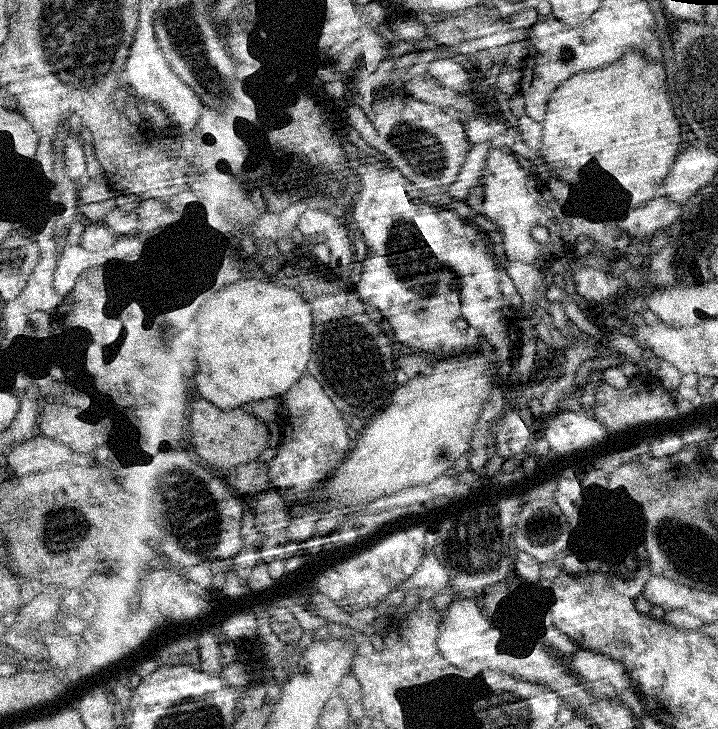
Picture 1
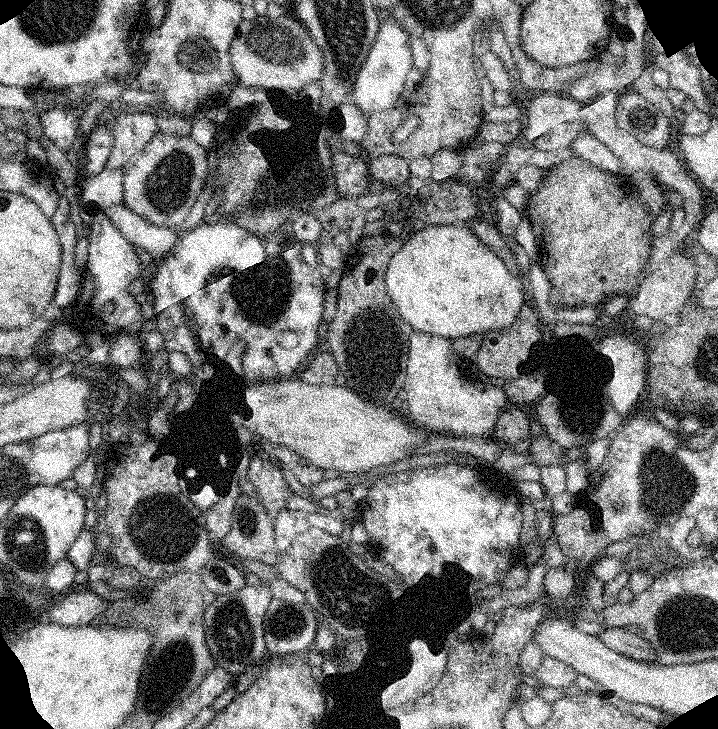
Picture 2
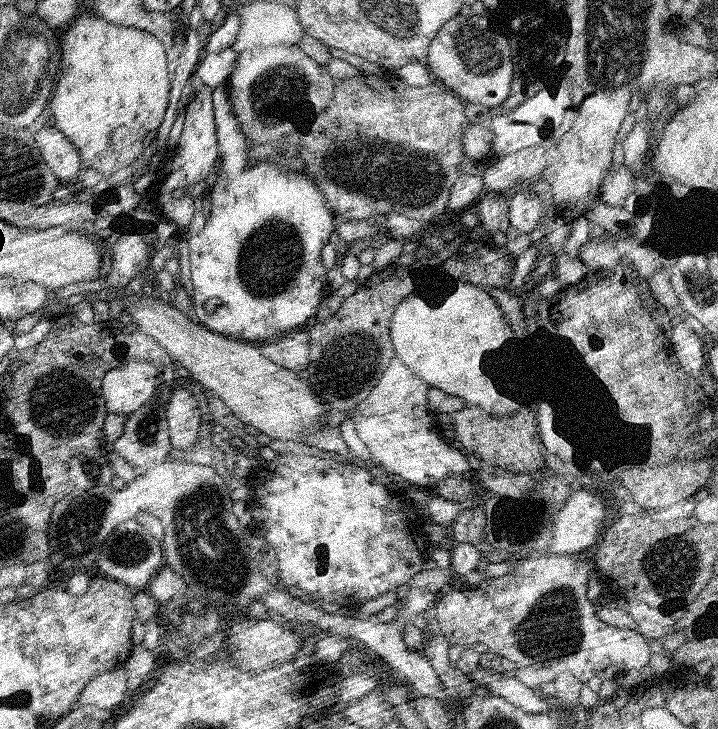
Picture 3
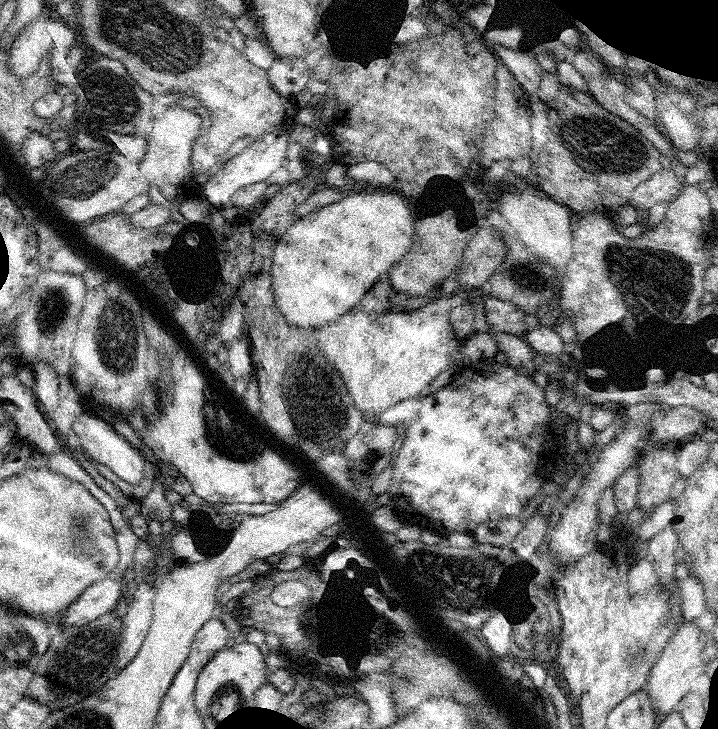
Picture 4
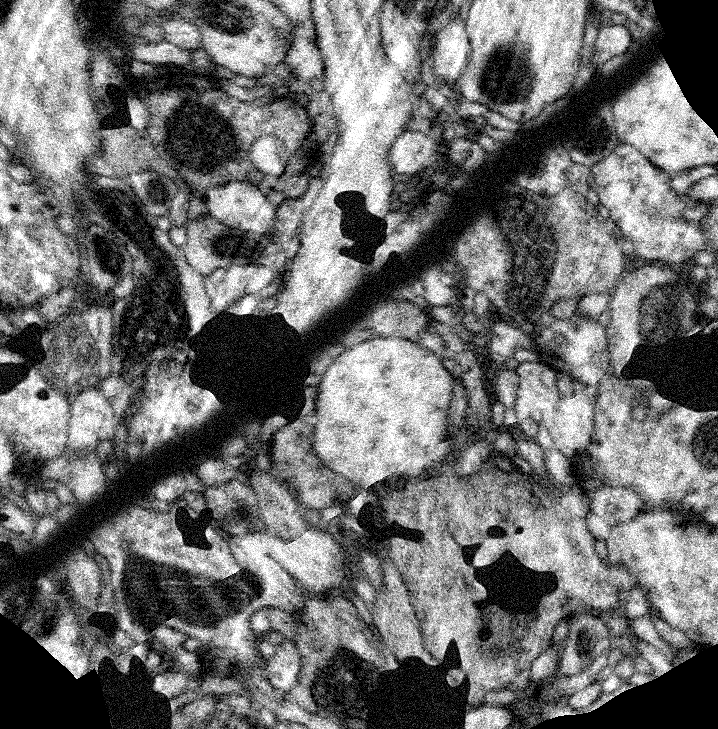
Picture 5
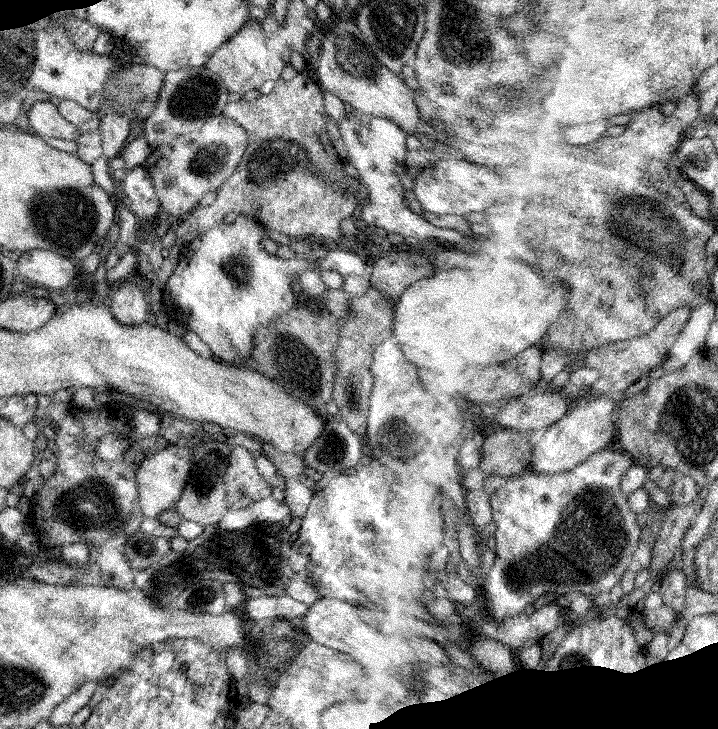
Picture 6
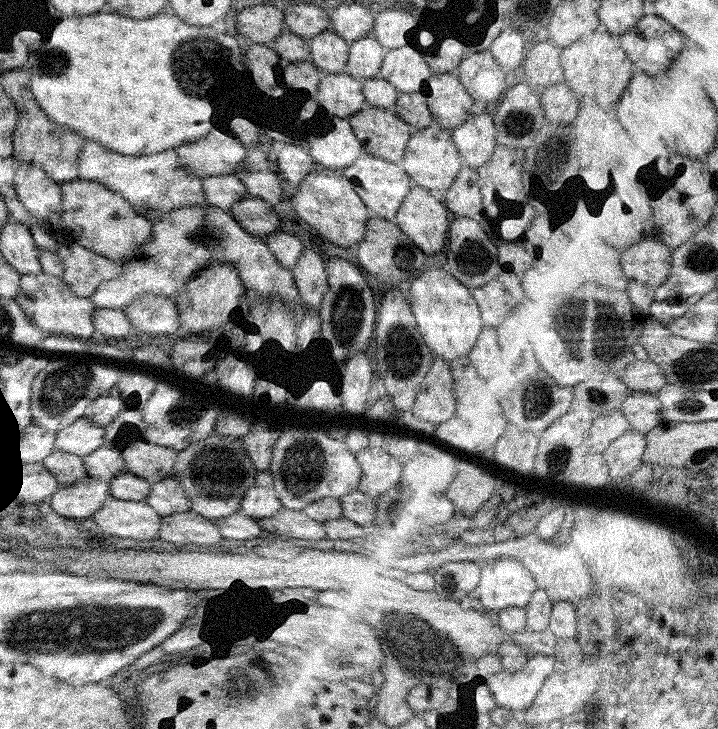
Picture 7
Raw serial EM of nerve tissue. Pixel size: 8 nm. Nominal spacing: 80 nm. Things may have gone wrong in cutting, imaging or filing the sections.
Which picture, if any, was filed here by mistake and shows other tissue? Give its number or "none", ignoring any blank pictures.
7

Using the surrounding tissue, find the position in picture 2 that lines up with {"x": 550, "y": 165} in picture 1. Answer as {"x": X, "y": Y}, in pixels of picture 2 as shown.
{"x": 65, "y": 256}

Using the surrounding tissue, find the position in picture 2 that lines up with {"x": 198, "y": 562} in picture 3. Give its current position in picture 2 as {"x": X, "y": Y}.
{"x": 345, "y": 610}

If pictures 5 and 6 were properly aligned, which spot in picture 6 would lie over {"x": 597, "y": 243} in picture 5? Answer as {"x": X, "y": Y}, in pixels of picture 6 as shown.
{"x": 295, "y": 100}

